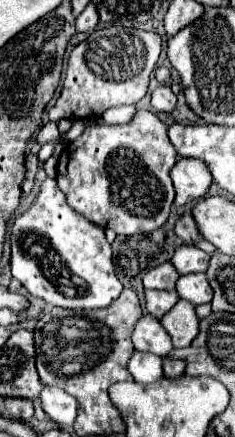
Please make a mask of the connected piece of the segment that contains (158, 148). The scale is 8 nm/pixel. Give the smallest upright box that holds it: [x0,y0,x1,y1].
[56,109,178,235]

